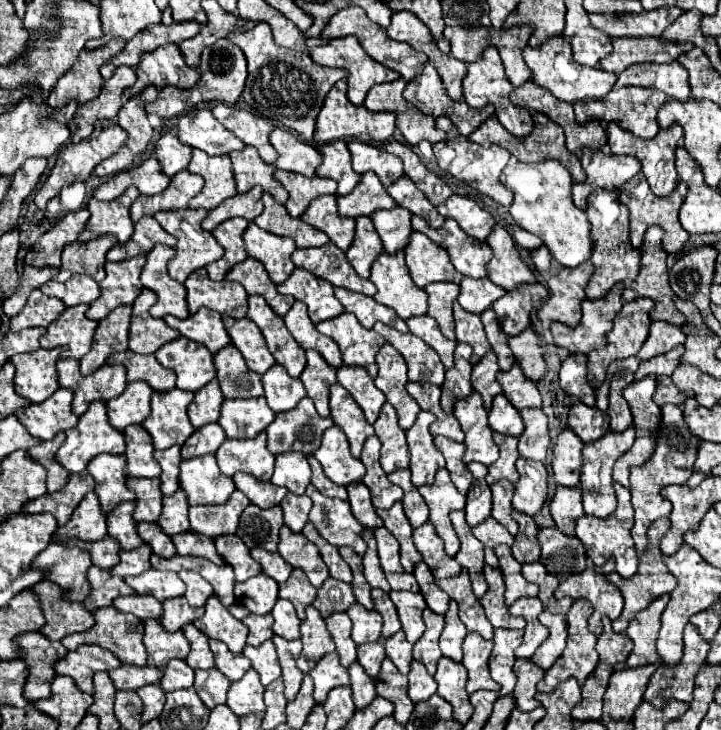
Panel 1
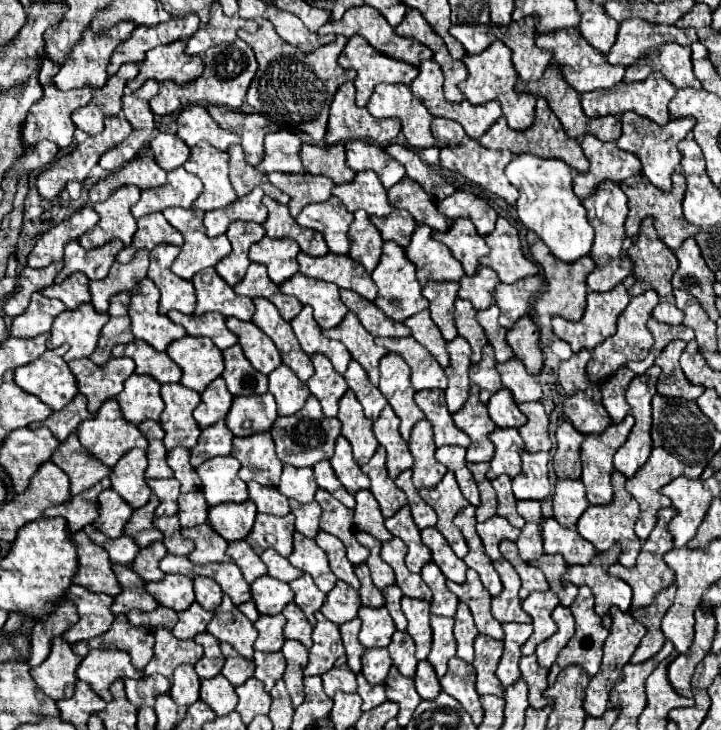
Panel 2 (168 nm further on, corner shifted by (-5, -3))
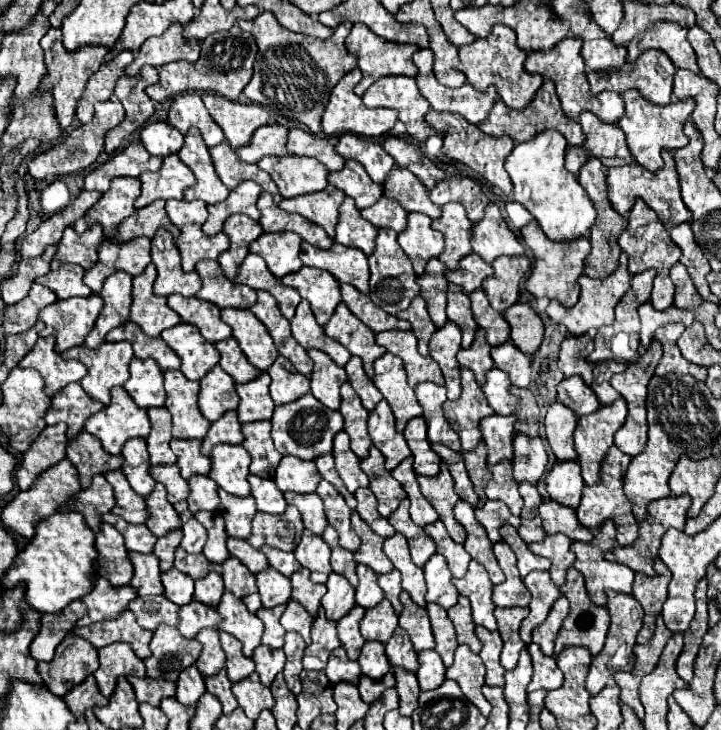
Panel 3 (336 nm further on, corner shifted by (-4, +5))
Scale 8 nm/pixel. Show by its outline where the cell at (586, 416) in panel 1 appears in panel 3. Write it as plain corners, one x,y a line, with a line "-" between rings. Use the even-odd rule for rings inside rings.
579,376
565,378
557,386
557,394
559,394
557,400
561,404
565,404
567,408
571,408
577,416
591,414
591,412
595,412
601,406
601,402
597,400
595,392
589,386
585,386
585,382

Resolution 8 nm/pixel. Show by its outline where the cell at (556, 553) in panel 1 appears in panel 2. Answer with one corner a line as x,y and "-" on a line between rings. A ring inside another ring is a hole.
546,518
542,524
544,550
548,554
562,554
568,564
584,564
596,554
594,546
586,542
576,528
562,526
556,518

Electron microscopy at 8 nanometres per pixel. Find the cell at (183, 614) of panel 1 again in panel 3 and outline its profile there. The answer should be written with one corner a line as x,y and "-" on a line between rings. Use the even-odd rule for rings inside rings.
191,600
187,606
183,606
179,610
179,626
177,628
185,638
195,638
199,630
217,628
219,622
221,622
221,618
213,608
203,606
197,600

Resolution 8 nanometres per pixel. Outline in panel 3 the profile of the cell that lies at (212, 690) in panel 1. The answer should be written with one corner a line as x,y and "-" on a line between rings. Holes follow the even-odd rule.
221,670
215,676
207,676
205,686
207,686
207,692
217,696
217,700
221,702
223,714
231,714
237,708
237,700
235,700
235,696
231,692
231,682
229,682
225,670

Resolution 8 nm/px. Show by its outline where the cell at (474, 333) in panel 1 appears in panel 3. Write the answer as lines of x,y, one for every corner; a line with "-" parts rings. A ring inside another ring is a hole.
449,284
449,292
447,292
447,316
451,322
455,322
461,332
463,332
463,348
471,346
473,338
475,338
475,330
477,330
477,324
475,324
475,318
471,314
471,302
469,302
469,296
463,292
461,286
455,286
455,284

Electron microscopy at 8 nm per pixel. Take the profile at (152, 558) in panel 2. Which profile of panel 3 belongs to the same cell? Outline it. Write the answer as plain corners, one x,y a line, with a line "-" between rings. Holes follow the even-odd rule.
171,530
157,540
153,554
161,560
161,572
167,572
167,570
173,568
175,548
179,546
179,540
181,540
181,530

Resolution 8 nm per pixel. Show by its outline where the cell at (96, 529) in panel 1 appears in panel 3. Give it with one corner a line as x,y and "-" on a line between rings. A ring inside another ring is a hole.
113,470
105,474
107,482
113,486
115,492
115,510
113,514
119,514
125,522
131,524
141,524
147,518
147,510
145,510
145,498
141,498
139,494
135,494
129,486
129,482
125,480
121,470

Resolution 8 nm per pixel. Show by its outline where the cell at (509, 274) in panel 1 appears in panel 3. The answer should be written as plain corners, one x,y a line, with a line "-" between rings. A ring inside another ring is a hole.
489,204
485,218
473,226
473,252
479,254
485,262
495,262
499,256
521,256
525,254
523,244
507,228
505,218
501,216
495,204

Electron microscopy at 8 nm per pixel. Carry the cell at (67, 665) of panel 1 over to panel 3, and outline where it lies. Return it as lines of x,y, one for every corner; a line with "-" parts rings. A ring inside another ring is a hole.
109,644
99,650
99,668
95,670
95,680
105,698
111,696
115,682
119,676
133,674
137,678
145,678
145,666
135,656
135,652
127,644

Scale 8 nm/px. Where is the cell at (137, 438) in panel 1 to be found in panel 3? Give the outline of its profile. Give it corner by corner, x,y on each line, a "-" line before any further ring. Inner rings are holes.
149,408
147,410
151,420
151,434
147,438
147,448
151,456
151,464
175,464
177,458
169,448
171,442
171,414
167,408

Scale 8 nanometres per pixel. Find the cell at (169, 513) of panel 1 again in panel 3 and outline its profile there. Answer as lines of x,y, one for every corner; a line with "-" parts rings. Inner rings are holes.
193,476
189,480
189,488
191,488
191,494
187,498
187,504
189,504
189,510
195,514
195,512
201,512
201,510
217,510
219,508
219,496
217,496
217,484
207,478
207,476

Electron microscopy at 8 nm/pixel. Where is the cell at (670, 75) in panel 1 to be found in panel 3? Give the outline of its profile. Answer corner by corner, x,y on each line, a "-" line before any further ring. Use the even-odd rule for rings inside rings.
657,22
645,32
637,34
629,44
627,62
635,62
643,50
663,50
669,54
675,68
685,68
699,74
699,66
695,62
695,52
687,40
687,28
677,26
673,22

